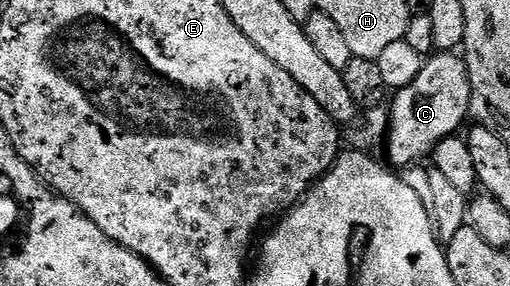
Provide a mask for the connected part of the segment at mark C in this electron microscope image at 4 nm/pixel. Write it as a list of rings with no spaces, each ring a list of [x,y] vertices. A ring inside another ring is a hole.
[[[436,53],[425,62],[422,73],[409,87],[395,92],[390,118],[386,147],[387,162],[396,169],[407,169],[427,160],[443,139],[451,139],[467,120],[472,105],[472,86],[468,66],[456,53]]]

